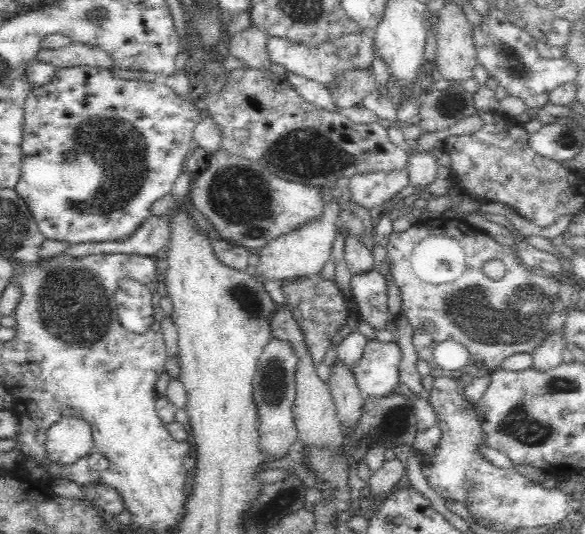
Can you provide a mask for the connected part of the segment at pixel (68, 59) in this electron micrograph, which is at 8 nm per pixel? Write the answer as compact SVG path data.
M73 42L55 50L39 48L35 52L35 59L50 64L57 69L72 66L104 66L105 68L112 68L109 55L105 54L105 52L85 44Z

